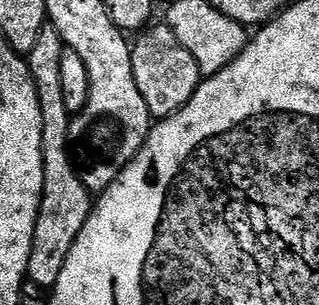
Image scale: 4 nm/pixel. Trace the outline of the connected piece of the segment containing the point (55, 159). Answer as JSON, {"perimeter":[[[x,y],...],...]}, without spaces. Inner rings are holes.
{"perimeter":[[[45,24],[42,32],[38,32],[38,40],[35,41],[34,48],[30,48],[30,52],[26,55],[28,71],[38,92],[38,104],[42,116],[42,164],[44,165],[44,191],[34,228],[34,244],[30,248],[26,278],[27,281],[38,284],[41,288],[51,288],[56,285],[58,276],[62,272],[62,264],[66,264],[66,256],[70,256],[70,248],[78,240],[94,205],[93,195],[76,175],[72,151],[68,145],[73,115],[69,114],[66,99],[62,97],[62,78],[59,75],[62,52],[65,48],[58,28]]]}

